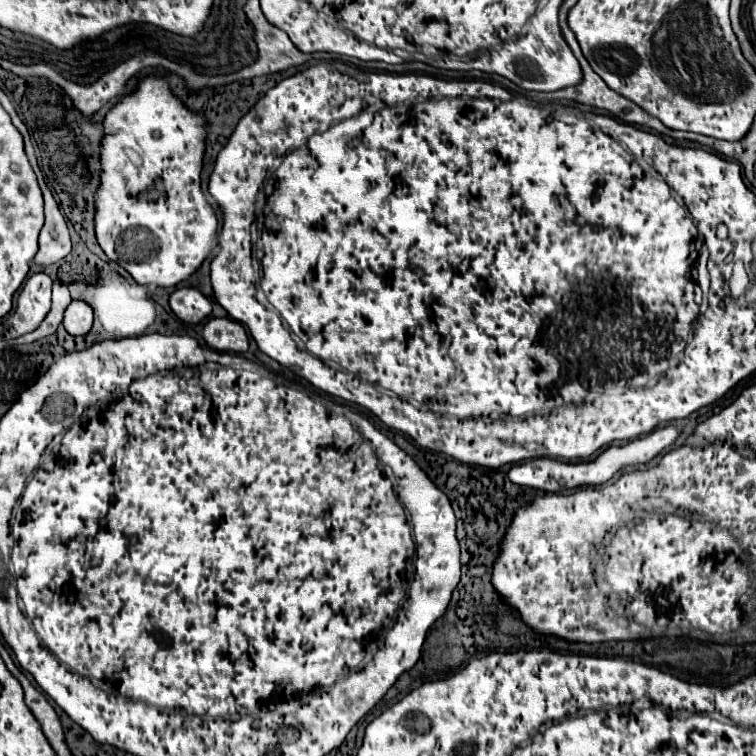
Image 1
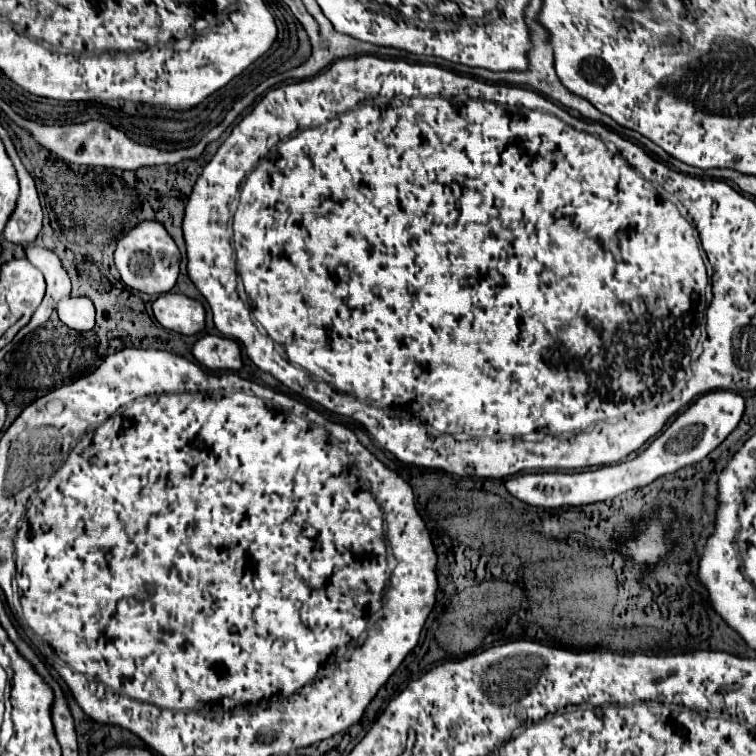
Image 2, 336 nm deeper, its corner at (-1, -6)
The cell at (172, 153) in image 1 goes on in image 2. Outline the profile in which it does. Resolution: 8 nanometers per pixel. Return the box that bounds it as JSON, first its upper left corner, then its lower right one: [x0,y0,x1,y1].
[115,221,181,295]

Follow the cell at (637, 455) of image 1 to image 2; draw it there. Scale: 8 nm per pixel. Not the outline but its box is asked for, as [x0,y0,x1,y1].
[505,391,745,507]

